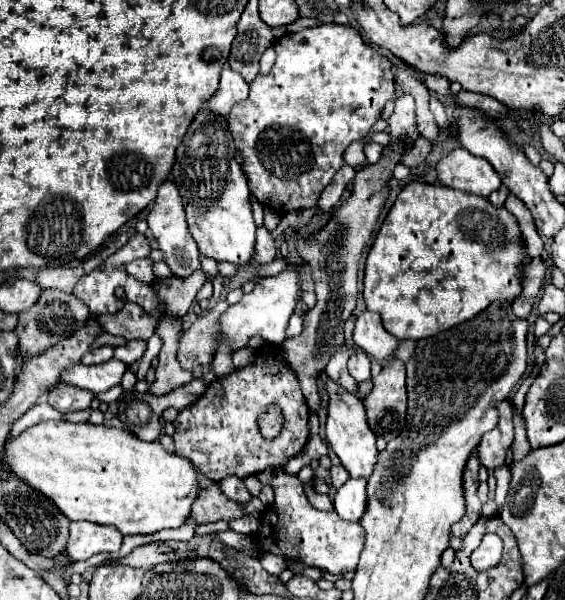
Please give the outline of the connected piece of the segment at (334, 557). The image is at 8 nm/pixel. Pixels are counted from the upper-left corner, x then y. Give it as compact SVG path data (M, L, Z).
M282 466L272 470L274 504L260 514L260 530L252 534L258 542L258 554L276 554L284 560L300 560L306 566L316 566L330 574L346 574L358 566L358 556L364 548L364 528L342 520L336 512L316 510L304 492L296 474L284 472Z

